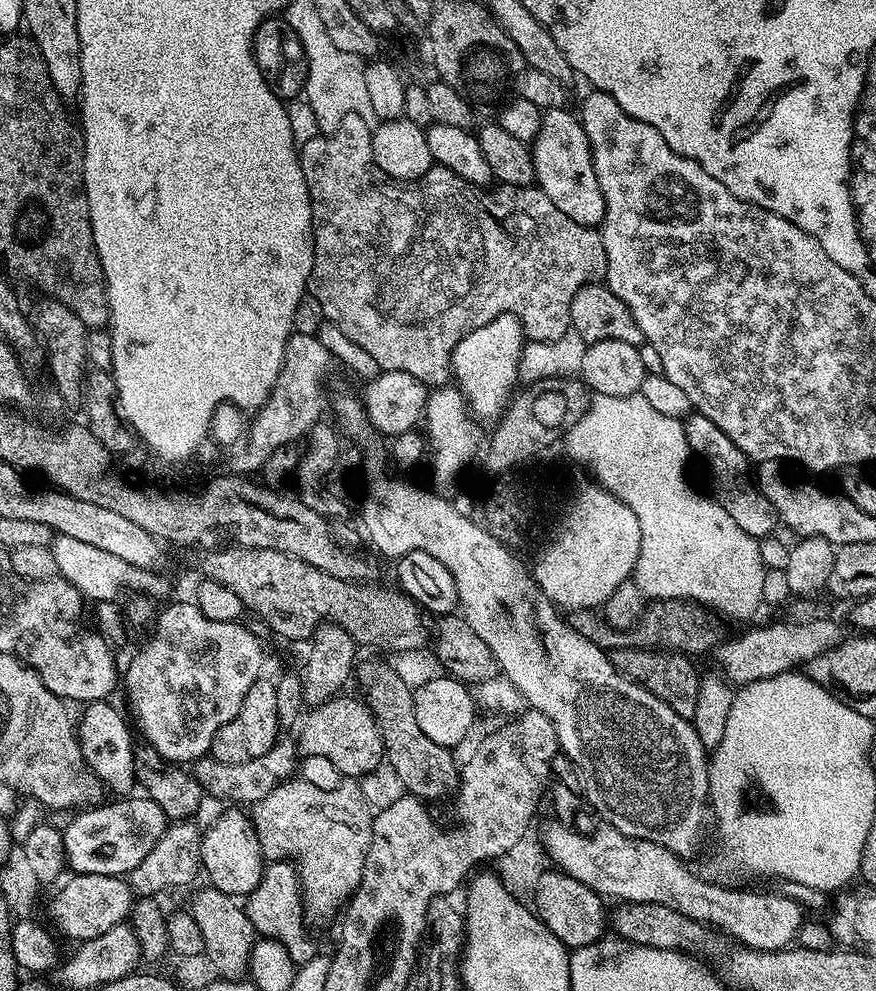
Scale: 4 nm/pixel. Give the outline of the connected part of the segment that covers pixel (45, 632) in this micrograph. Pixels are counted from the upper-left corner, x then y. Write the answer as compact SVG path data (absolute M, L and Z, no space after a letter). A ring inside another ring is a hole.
M57 578L54 580L23 580L17 585L13 585L12 588L20 588L20 596L24 596L24 600L28 600L28 604L36 604L36 630L34 631L36 636L36 652L32 652L32 663L28 666L33 668L37 674L42 678L42 682L51 692L59 696L61 700L65 702L71 702L71 700L84 700L83 702L91 702L93 700L108 700L111 697L111 692L115 690L116 684L118 688L118 672L116 676L116 656L112 653L113 645L109 643L107 639L93 625L88 625L84 621L84 604L86 605L86 597L80 593L70 581Z

